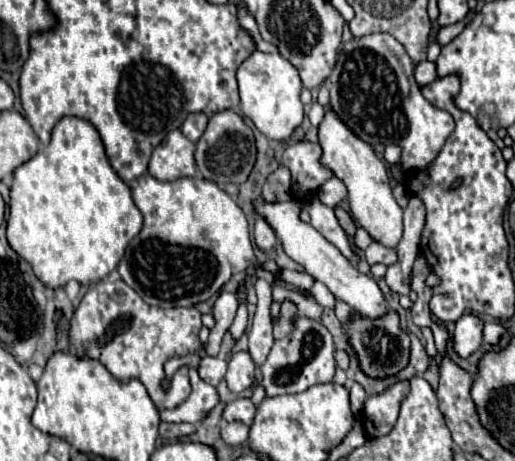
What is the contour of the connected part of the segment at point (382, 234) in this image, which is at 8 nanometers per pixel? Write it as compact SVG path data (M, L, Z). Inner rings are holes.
M326 107L326 115L318 127L318 143L322 147L320 163L330 169L348 189L348 201L352 217L382 245L396 247L402 237L402 207L394 201L390 179L382 161L378 161L374 149L364 143L334 111Z

